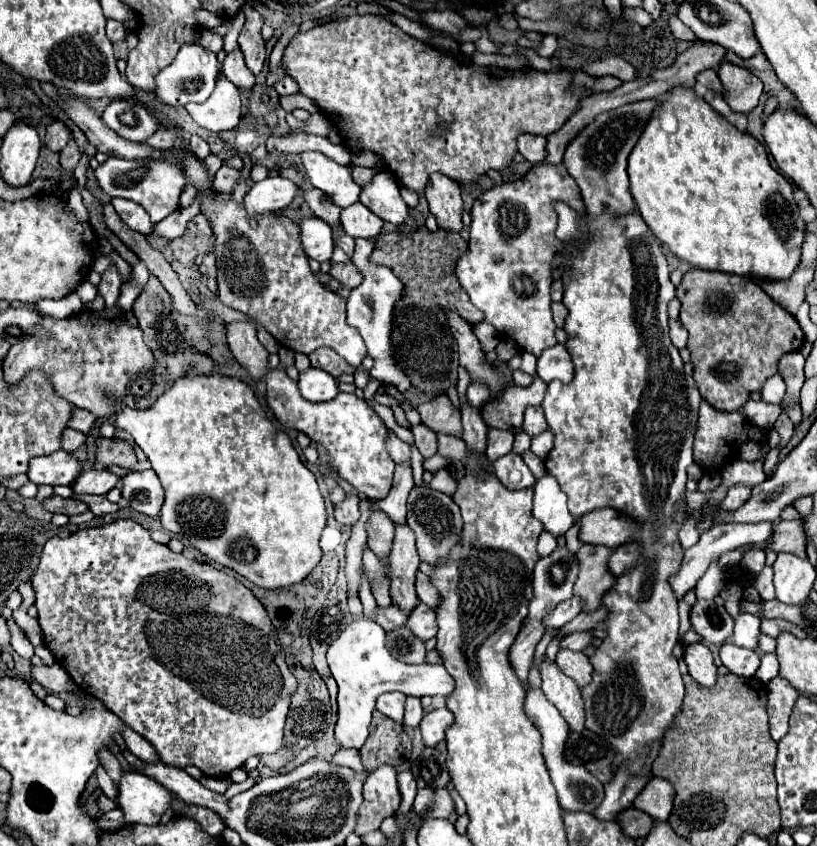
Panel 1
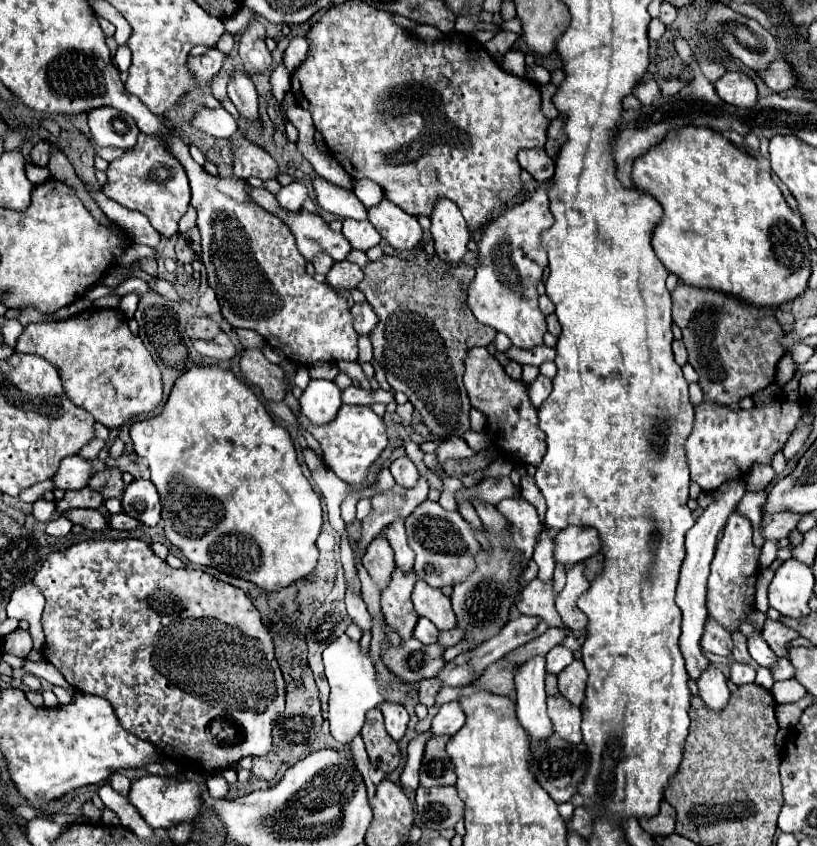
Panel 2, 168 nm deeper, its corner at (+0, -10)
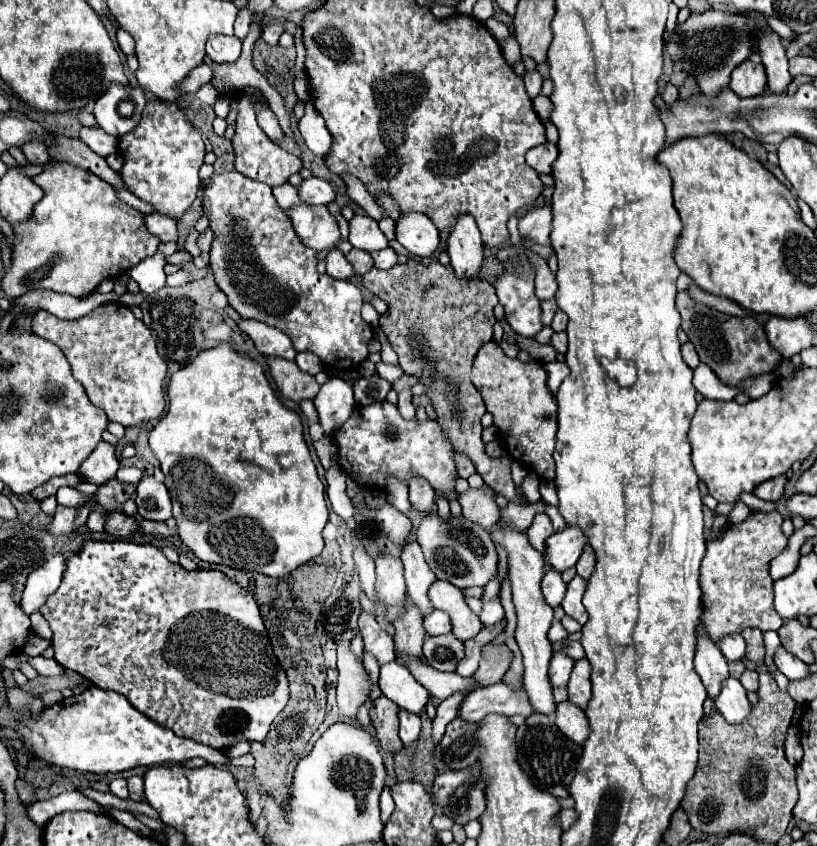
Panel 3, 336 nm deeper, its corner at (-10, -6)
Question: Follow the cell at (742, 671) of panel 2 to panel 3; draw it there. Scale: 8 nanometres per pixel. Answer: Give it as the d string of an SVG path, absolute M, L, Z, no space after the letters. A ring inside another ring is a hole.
M746 669L746 671L742 673L742 677L740 677L740 683L744 685L746 691L758 691L758 673Z

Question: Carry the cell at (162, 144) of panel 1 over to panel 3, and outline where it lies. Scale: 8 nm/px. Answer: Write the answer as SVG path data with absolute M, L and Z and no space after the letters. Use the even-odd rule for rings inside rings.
M82 127L78 133L78 139L82 139L100 157L108 157L118 151L118 141L112 139L112 135L108 135L106 131L100 131L100 127L94 127L94 129Z

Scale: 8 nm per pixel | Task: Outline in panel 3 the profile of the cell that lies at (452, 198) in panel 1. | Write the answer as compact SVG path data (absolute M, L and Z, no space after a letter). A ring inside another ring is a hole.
M460 215L448 237L446 251L456 277L472 279L478 275L484 261L484 245L472 215Z

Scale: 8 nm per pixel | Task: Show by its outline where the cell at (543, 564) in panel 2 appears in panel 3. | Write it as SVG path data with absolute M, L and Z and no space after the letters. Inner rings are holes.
M550 569L544 575L544 579L542 579L542 593L544 593L544 599L546 599L546 603L550 607L556 609L562 603L564 593L566 593L566 583L562 581L562 577L560 577L558 571Z

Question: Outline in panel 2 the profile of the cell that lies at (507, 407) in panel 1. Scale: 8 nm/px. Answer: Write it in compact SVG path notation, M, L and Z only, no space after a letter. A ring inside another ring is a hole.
M538 375L532 385L528 385L528 395L530 395L530 401L532 401L532 405L534 405L536 409L544 403L544 399L546 399L550 393L552 393L552 381L550 381L550 379L544 379L542 375Z

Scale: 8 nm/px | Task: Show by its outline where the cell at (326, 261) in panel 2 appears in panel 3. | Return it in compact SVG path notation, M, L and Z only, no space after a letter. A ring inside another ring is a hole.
M334 249L334 251L328 253L328 257L326 257L326 273L330 277L334 277L334 279L350 279L350 277L356 275L354 269L352 269L352 265L344 257L344 253L338 251L338 249Z

